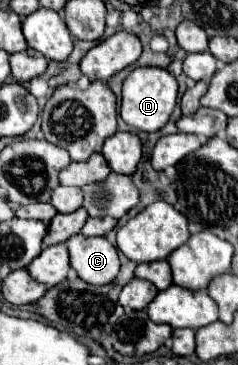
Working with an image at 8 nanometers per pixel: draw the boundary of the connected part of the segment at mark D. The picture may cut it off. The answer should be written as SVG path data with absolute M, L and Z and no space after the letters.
M146 66L146 68L134 68L124 84L122 84L122 106L120 106L120 116L126 124L134 126L136 130L144 130L144 132L156 132L160 130L174 106L176 106L176 96L178 94L178 84L174 80L174 76L164 70L164 68L156 68L156 66Z

